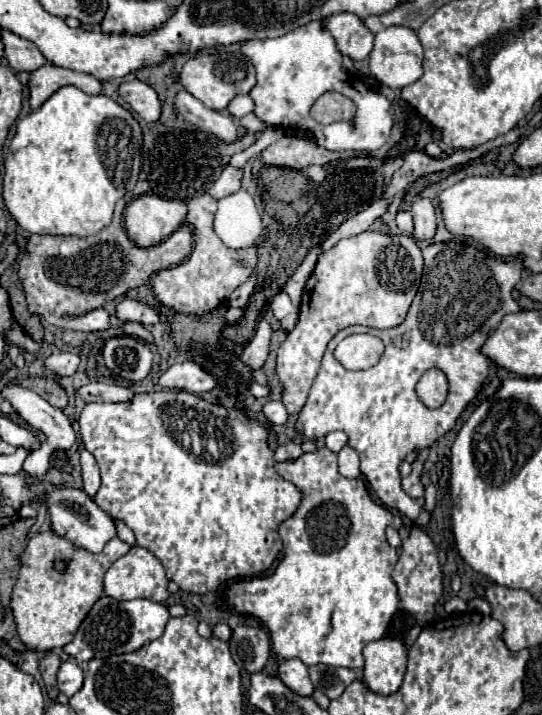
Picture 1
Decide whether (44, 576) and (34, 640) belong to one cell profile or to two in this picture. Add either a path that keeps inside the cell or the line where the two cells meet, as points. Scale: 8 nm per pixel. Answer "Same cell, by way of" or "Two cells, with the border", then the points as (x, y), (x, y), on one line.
Same cell, by way of (33, 588), (31, 620)

